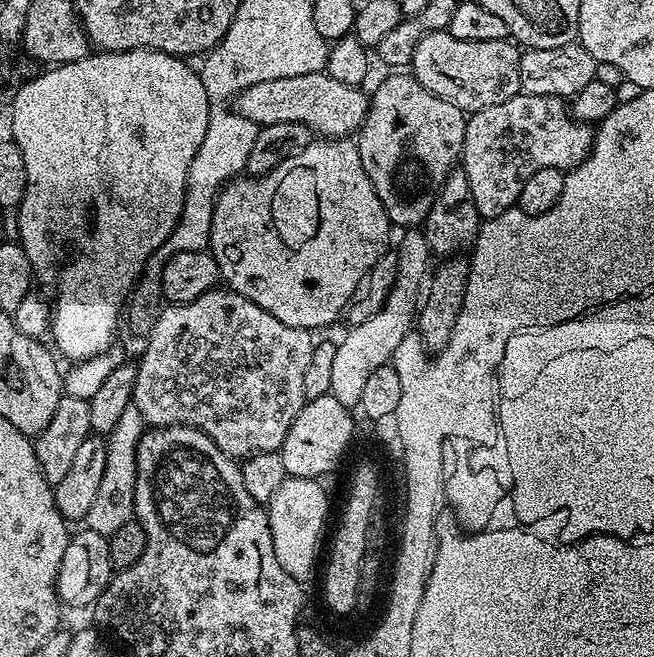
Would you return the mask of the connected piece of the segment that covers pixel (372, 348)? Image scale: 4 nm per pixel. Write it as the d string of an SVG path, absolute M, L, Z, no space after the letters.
M408 230L403 233L400 245L394 248L396 253L396 281L378 314L366 318L366 322L351 325L334 350L334 362L331 364L330 394L352 410L359 405L366 378L378 370L378 366L389 363L392 356L402 346L402 338L413 331L418 315L418 301L422 296L422 285L430 272L430 253L423 231Z

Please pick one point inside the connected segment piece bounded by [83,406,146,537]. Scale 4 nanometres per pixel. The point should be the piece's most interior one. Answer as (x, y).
(112, 508)

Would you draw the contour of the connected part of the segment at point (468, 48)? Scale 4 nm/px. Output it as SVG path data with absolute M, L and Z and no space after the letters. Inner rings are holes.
M446 30L428 32L414 50L410 72L430 94L438 94L438 98L446 98L446 102L471 114L521 95L521 55L521 49L511 39L462 42L462 38L454 38Z

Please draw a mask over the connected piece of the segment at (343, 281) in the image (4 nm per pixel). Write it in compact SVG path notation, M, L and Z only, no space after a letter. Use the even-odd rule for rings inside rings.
M319 142L308 144L306 150L286 158L281 164L274 166L274 170L270 170L264 176L255 177L241 174L229 180L216 196L214 218L210 222L210 238L208 239L208 248L214 262L218 262L221 281L227 287L231 288L233 292L242 294L250 302L262 306L262 310L274 314L274 318L278 318L278 322L286 322L286 326L307 328L309 330L324 328L327 324L334 323L339 316L341 319L342 313L347 309L350 298L358 286L358 282L362 282L365 274L375 266L376 259L386 251L387 244L384 243L388 240L388 228L390 229L390 221L386 210L366 174L366 170L360 166L360 155L354 151L353 145L348 142L320 143L324 144L319 144Z

